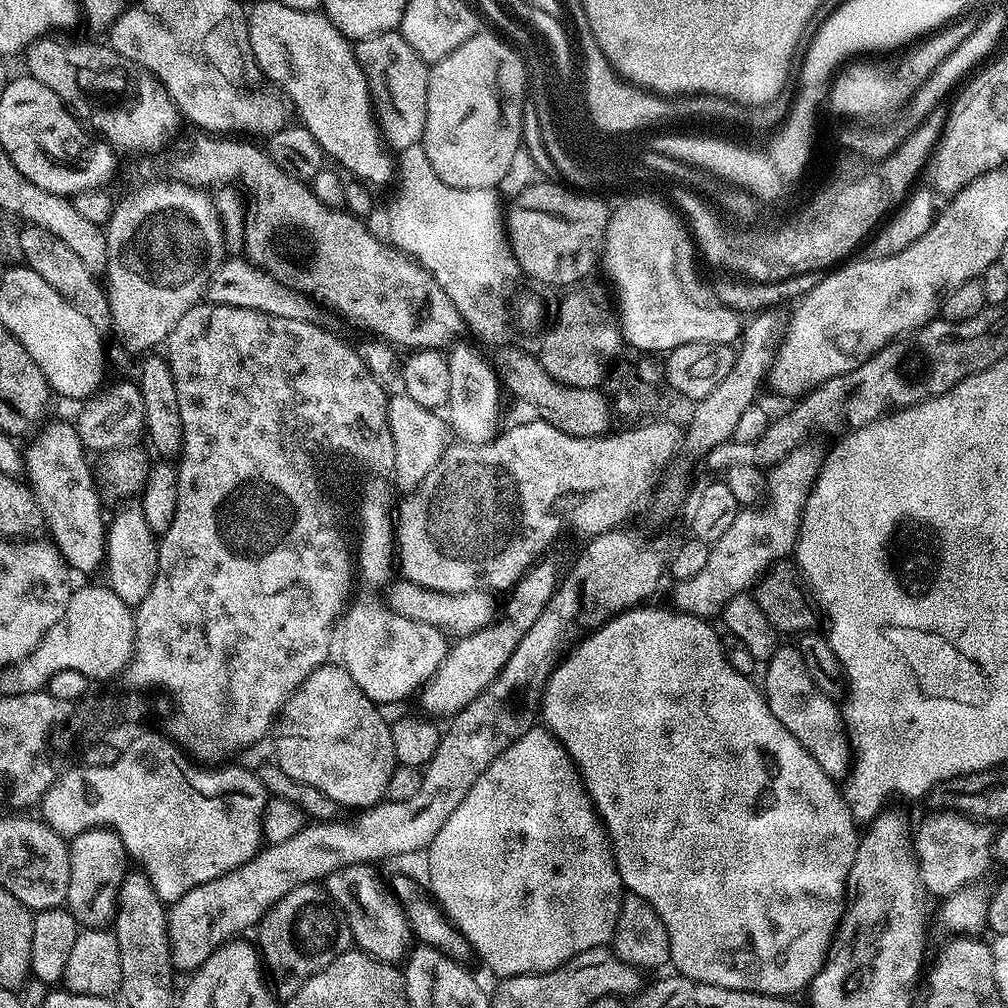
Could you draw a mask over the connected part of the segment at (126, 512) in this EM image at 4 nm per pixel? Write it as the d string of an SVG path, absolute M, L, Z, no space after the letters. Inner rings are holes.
M132 502L129 508L120 508L116 517L106 524L106 569L108 568L107 587L111 588L122 602L135 606L150 594L150 586L154 586L154 578L158 574L158 554L160 541L153 532L150 522L146 522L146 514L139 503Z

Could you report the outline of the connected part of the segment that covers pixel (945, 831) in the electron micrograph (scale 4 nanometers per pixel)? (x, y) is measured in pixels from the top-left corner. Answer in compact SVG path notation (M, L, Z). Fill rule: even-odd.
M953 812L928 814L917 828L914 828L912 846L916 853L916 864L921 870L925 890L933 897L947 898L955 892L962 892L973 887L975 880L980 880L994 864L994 832L984 822L975 822Z

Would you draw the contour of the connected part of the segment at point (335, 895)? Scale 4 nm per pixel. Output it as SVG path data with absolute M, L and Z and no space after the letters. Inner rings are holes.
M352 864L348 868L334 870L326 878L326 896L338 909L359 951L368 953L375 960L400 962L405 959L410 948L408 918L396 897L372 870L366 864Z

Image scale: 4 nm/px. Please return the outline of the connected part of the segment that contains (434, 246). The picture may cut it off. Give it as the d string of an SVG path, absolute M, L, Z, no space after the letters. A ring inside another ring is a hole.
M423 143L403 149L399 156L399 167L404 167L404 193L392 216L391 243L423 263L438 286L446 290L446 298L454 302L463 327L469 328L481 345L510 339L516 324L531 322L536 300L518 292L515 278L508 276L512 268L514 272L514 260L502 227L502 208L500 212L496 205L497 193L490 188L466 190L446 186L434 174Z

